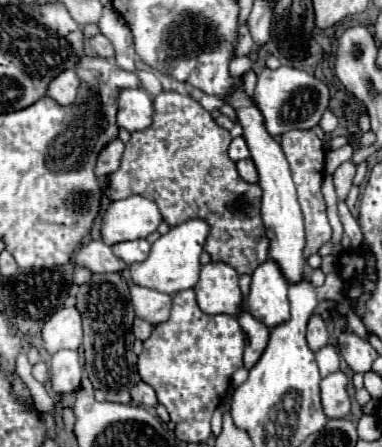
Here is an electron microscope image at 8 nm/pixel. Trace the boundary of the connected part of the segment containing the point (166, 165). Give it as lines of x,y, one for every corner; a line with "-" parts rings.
162,92
154,98
154,118
152,126
134,132
126,144
120,168
108,176
110,198
122,200
128,196
144,196
158,204
164,222
178,226
190,218
202,218
210,224
210,236
206,238
204,250
214,262
230,264
238,274
252,274
256,266
266,262
270,252
270,238
266,236
264,222
260,218
260,196
258,184
250,184
240,178
236,164
228,158
228,144
232,140
230,132
220,128
210,112
206,112
192,96
178,92

